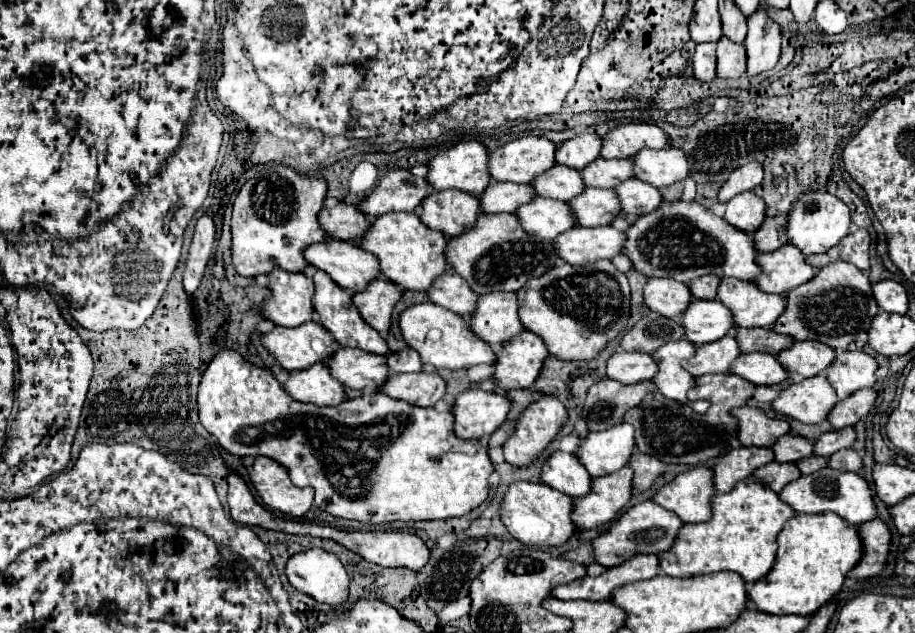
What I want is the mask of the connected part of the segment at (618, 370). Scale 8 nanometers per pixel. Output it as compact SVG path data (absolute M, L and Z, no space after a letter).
M620 350L608 358L606 374L622 384L636 384L654 378L654 374L658 374L658 364L650 354Z

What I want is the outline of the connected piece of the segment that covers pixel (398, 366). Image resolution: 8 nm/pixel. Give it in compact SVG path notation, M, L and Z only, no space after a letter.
M412 348L392 352L392 354L388 356L388 366L390 366L390 372L394 372L394 374L420 372L420 370L422 370L422 362L420 362L420 358L418 358L418 352L412 350Z

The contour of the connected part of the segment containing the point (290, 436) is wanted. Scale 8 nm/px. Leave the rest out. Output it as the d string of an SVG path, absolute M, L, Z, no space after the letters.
M222 348L216 352L202 374L198 386L198 418L230 454L258 456L250 472L250 480L266 506L288 516L304 516L312 502L316 502L318 508L334 516L372 524L394 520L438 520L472 512L486 502L490 492L488 478L494 472L494 466L488 448L482 446L480 440L458 438L454 434L452 412L412 406L382 392L362 394L360 398L342 402L334 408L302 404L286 394L284 386L268 368L248 362L232 348Z

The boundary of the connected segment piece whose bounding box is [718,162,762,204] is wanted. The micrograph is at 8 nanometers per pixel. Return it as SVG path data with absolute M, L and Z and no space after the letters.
M750 162L746 166L740 166L732 172L732 176L722 184L718 192L718 202L726 204L736 194L742 194L746 190L752 190L762 182L762 166L758 162Z

